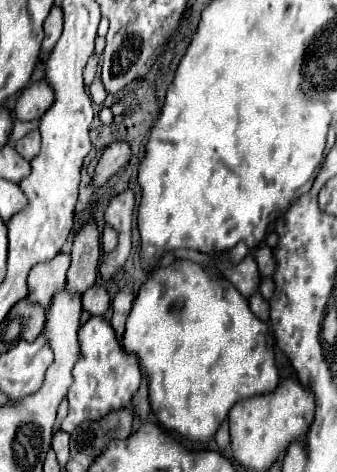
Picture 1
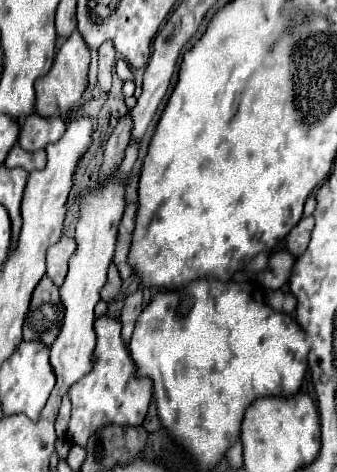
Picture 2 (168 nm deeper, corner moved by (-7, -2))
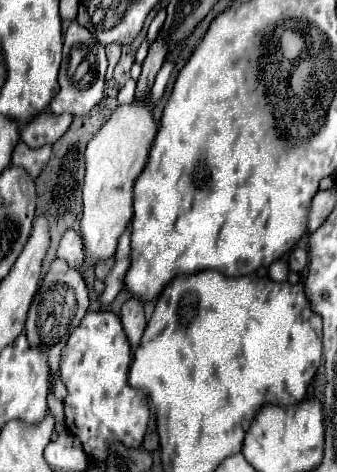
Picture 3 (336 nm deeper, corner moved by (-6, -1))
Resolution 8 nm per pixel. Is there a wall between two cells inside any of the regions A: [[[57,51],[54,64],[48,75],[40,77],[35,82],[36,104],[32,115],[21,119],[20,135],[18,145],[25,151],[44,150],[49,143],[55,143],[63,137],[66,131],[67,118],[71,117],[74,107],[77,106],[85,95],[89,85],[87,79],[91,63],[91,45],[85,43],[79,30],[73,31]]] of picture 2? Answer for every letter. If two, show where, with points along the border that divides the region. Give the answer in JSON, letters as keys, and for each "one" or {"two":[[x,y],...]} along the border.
{"A":{"two":[[35,112],[43,117],[61,116],[66,119]]}}

